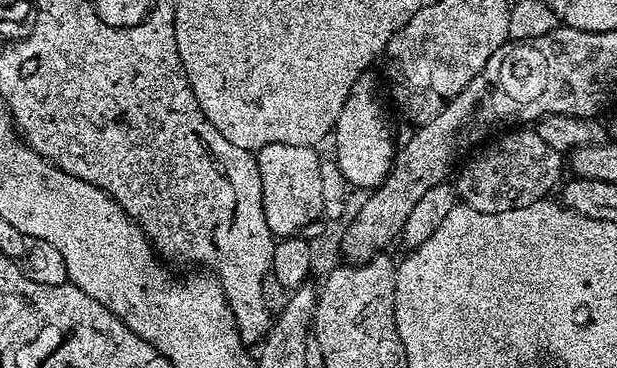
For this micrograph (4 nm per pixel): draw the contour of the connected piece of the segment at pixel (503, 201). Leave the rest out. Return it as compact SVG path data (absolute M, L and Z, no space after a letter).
M511 128L492 137L466 161L458 167L457 177L453 182L458 197L462 205L490 214L513 212L513 208L525 208L534 202L544 201L550 195L547 193L555 185L560 185L559 177L563 170L565 174L564 155L549 148L549 144L545 144L545 140L541 140L541 136L537 136L531 128Z

